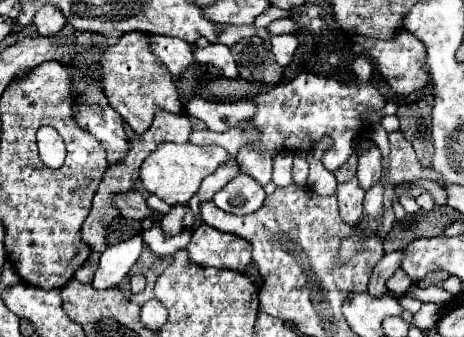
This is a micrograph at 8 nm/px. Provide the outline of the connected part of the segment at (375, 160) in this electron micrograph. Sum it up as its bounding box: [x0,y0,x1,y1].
[357,145,381,191]

